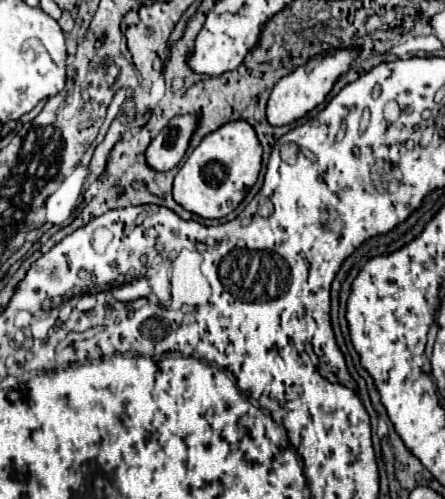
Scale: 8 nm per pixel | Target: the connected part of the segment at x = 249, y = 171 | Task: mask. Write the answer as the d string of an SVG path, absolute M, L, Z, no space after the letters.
M245 120L227 122L219 130L205 136L179 168L173 182L173 198L185 210L201 218L223 218L241 204L249 188L257 182L261 170L261 154L263 148L251 124Z

